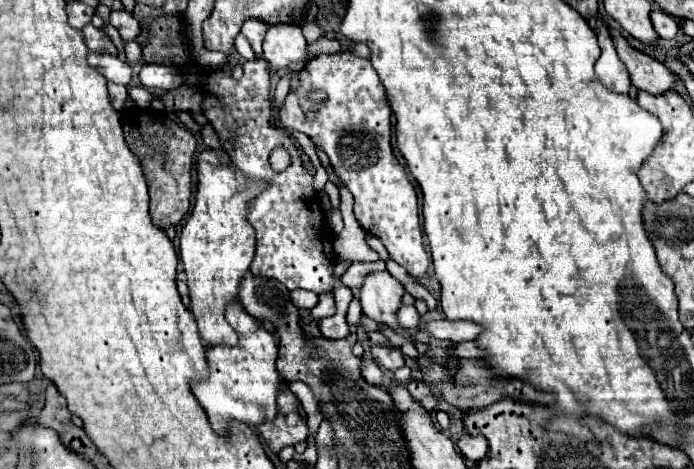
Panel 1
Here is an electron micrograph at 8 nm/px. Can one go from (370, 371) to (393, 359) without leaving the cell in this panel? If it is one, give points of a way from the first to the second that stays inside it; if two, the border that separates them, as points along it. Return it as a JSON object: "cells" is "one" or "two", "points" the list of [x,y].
{"cells":"two","points":[[369,357],[374,359],[376,364],[387,374]]}

